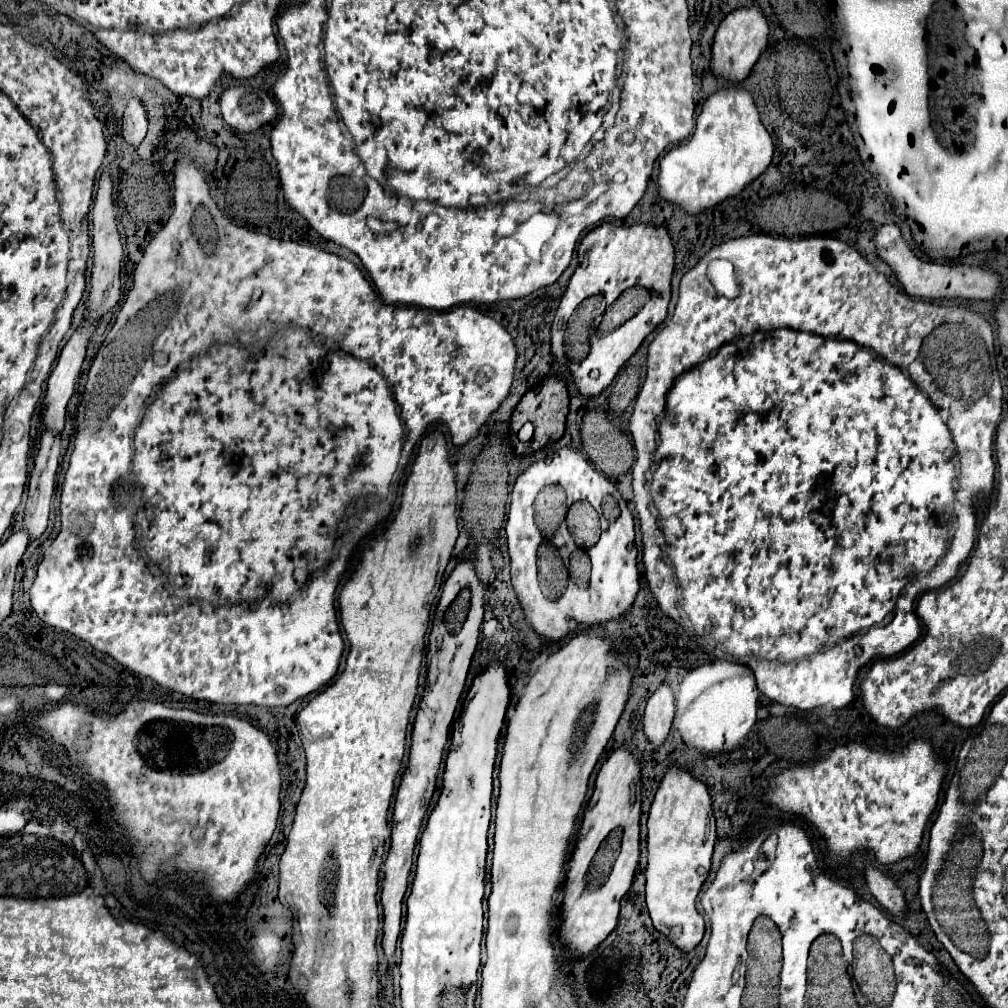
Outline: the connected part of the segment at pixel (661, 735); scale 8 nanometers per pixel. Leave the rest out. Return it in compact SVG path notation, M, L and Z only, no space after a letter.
M662 684L656 694L648 700L646 710L644 710L644 734L650 744L660 748L670 732L674 718L674 694L668 684Z

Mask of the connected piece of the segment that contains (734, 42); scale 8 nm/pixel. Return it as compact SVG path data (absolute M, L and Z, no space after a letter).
M758 6L738 8L730 12L718 26L714 44L712 44L712 60L710 70L716 78L724 78L728 82L742 82L752 72L752 66L758 62L760 54L768 44L768 22Z

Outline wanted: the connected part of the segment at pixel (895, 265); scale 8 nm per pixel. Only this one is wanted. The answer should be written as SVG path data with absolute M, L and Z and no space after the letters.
M884 224L876 230L876 254L884 260L898 276L902 288L908 296L916 298L966 298L966 300L994 300L1000 294L1000 276L982 268L972 266L946 266L946 264L932 264L920 262L904 242L896 224Z

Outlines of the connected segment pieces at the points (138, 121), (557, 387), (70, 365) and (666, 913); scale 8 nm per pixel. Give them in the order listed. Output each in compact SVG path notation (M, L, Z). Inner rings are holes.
M132 98L126 106L126 112L122 116L122 136L130 146L140 146L140 142L146 136L148 120L146 120L146 110L140 100Z
M544 378L540 384L536 384L532 390L528 390L524 394L524 398L520 400L520 404L516 406L512 418L510 418L510 442L516 440L518 430L524 426L524 422L532 422L534 424L534 438L530 440L530 450L538 452L542 450L548 442L556 442L562 438L564 434L564 424L566 424L566 416L568 416L568 390L566 384L560 378Z
M84 324L78 328L72 338L66 342L66 346L60 352L60 358L56 366L50 372L48 386L46 386L46 396L42 402L42 412L44 412L44 430L54 430L62 432L64 428L64 414L66 414L66 404L74 392L80 366L86 356L86 346L88 338L92 336L96 328L94 324Z
M678 766L670 768L654 796L648 816L648 866L646 904L654 928L674 942L668 926L682 926L682 936L674 942L682 952L692 952L704 936L704 920L696 910L696 898L712 866L716 826L708 788Z

